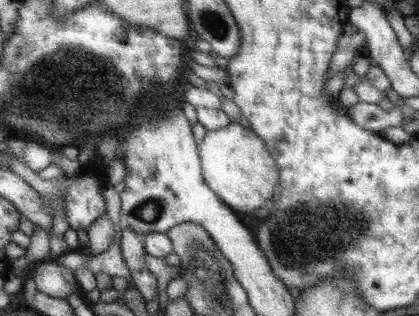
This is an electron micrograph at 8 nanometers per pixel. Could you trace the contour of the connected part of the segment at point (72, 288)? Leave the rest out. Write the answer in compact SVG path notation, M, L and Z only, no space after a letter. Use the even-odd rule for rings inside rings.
M53 260L35 263L29 274L37 291L47 296L66 299L71 293L81 292L73 273Z

